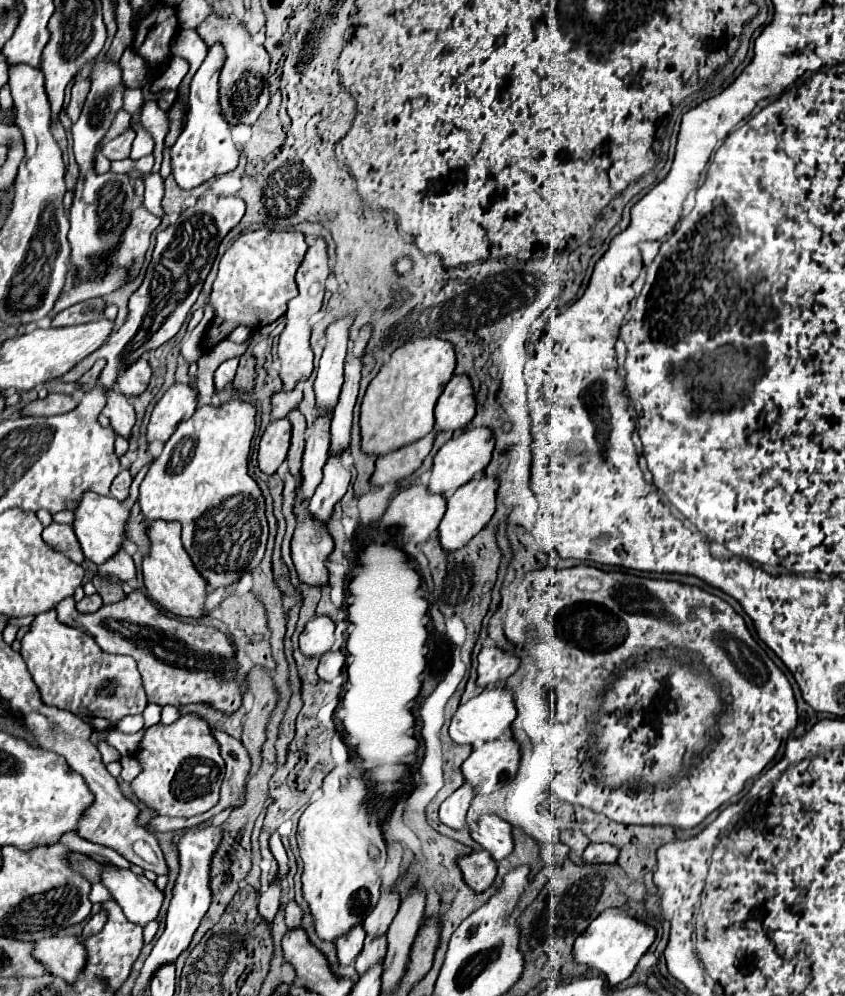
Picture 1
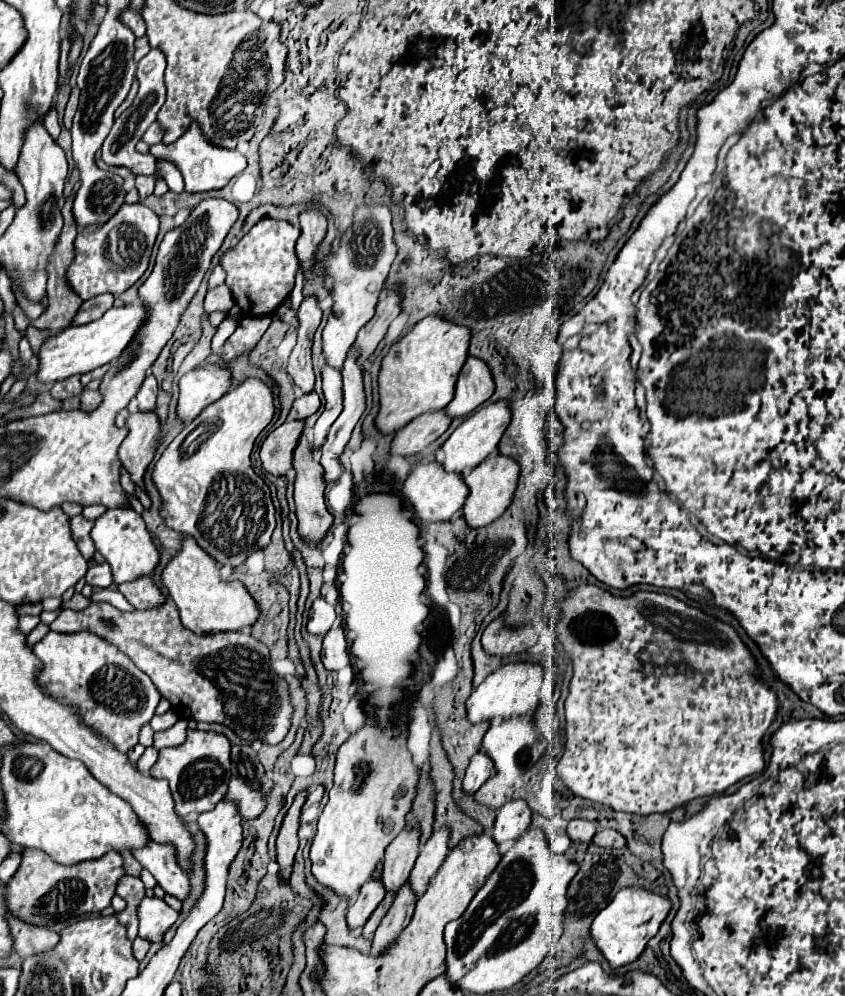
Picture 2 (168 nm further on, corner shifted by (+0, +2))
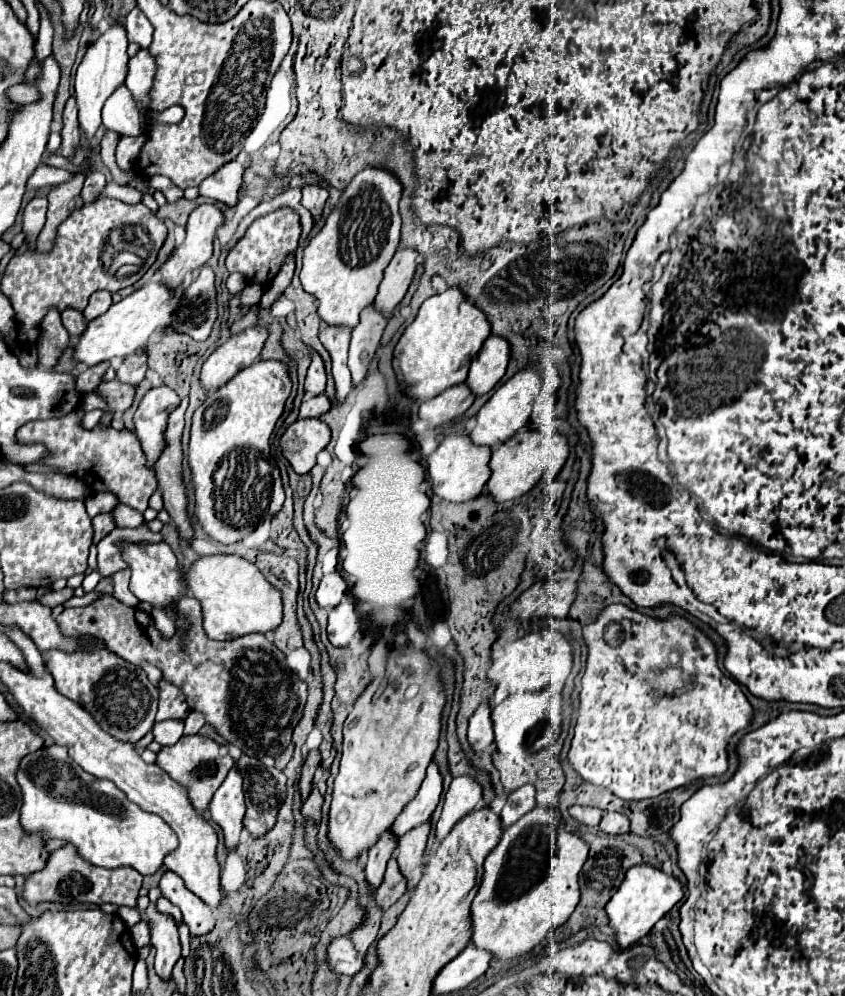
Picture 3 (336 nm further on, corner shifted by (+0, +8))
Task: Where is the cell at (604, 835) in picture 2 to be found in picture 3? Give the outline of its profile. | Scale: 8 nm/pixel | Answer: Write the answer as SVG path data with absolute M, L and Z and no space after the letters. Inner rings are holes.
M607 812L599 828L607 834L625 834L629 832L629 818L625 818L625 814L619 814L619 812Z

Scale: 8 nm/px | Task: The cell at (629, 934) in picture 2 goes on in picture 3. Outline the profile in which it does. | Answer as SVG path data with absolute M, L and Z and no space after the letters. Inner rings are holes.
M649 864L633 866L625 874L625 880L619 886L619 890L615 892L615 896L605 906L607 916L609 916L611 924L615 926L615 932L617 932L615 938L619 942L619 948L629 948L639 938L647 936L649 930L653 928L653 924L659 918L663 918L681 898L683 898L683 888L677 878L673 878L673 876L665 874L663 870L653 868Z

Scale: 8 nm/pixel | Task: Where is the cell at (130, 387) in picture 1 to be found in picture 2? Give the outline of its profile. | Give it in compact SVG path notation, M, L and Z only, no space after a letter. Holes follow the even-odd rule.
M147 376L135 394L135 400L139 404L139 410L153 410L155 408L155 394L157 394L157 380L153 376Z

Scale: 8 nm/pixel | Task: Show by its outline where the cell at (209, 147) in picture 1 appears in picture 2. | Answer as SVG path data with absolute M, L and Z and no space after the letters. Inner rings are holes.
M195 120L187 128L187 132L173 144L161 142L161 144L151 146L151 154L155 158L165 158L177 166L177 170L183 174L183 180L185 180L185 192L205 192L205 190L223 188L233 176L243 172L247 166L245 156L241 156L237 150L229 150L229 148L221 148L221 146L213 144L203 134L201 126Z

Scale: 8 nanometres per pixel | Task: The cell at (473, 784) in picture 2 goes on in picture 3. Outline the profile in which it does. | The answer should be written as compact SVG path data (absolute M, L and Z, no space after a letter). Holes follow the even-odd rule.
M485 700L473 716L469 718L469 742L471 748L481 752L493 744L493 722L491 722L491 704Z

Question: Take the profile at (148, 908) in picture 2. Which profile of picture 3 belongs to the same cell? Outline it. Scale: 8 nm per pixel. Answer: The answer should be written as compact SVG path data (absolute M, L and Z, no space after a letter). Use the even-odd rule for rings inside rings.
M149 904L147 916L151 918L151 924L149 924L149 928L151 928L151 944L157 950L155 972L157 972L159 978L167 980L167 978L171 978L171 970L173 970L175 962L181 956L181 944L179 944L177 926L175 926L171 916L157 912L155 904Z

